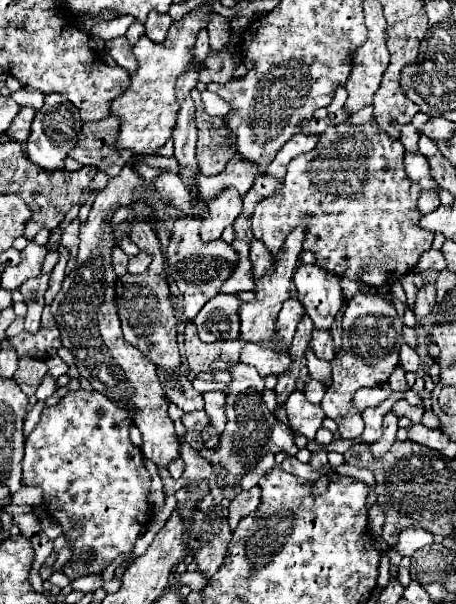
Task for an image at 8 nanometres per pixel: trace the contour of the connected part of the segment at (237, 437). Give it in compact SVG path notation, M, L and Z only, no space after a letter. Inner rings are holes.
M235 364L229 368L233 380L225 386L227 396L227 428L221 434L219 448L201 452L203 458L207 458L215 466L223 466L227 470L225 480L229 486L235 486L237 480L241 480L251 468L259 464L259 460L267 452L285 452L289 456L297 454L297 446L293 442L293 432L273 416L273 412L267 410L261 394L265 390L265 380L259 376L257 370L249 364Z

